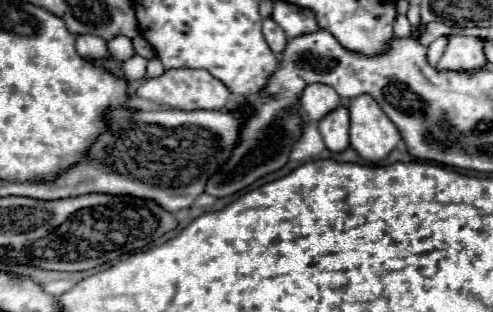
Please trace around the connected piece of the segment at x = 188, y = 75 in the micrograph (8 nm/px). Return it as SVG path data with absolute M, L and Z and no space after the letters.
M170 69L162 77L150 79L142 87L138 87L136 95L150 99L154 103L160 103L160 105L194 111L194 109L224 109L230 99L230 89L226 89L222 81L218 81L204 69Z

